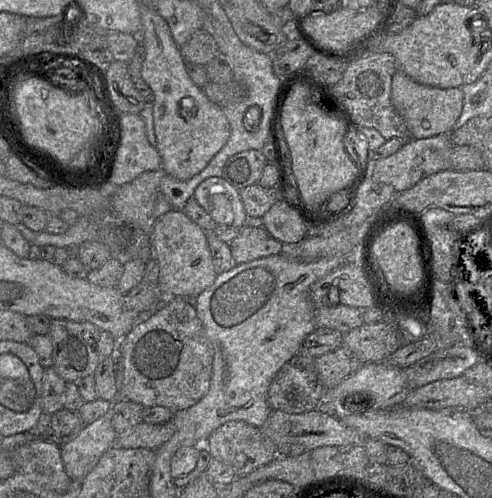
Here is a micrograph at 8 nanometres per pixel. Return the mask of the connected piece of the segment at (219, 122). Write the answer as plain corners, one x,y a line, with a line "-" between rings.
143,6
139,40
144,44
146,56
142,64
142,78
154,93
153,119
157,150
162,159
162,170
178,180
189,180
203,171
211,159
224,147
231,135
230,123
223,108
209,100
186,71
186,61
174,41
167,22
151,7

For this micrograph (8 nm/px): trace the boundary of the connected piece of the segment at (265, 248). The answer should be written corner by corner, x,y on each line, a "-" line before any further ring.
244,226
241,233
229,243
229,246
236,264
283,253
286,247
263,226

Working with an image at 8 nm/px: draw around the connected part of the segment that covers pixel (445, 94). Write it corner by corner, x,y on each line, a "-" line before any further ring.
397,70
392,77
392,102
405,121
410,138
423,139
454,130
463,108
463,92
460,87
436,88
420,84

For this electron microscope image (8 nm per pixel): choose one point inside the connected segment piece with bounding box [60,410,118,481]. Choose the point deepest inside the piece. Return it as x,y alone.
80,455

